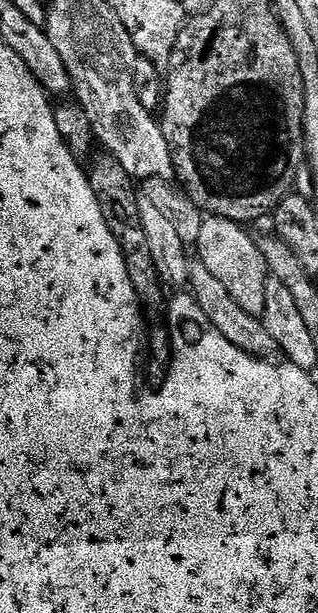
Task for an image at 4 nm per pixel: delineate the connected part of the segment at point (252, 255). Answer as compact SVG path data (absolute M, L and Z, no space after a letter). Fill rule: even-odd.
M208 216L202 220L195 250L199 253L197 255L198 260L207 267L213 277L225 286L225 290L231 296L231 299L249 315L262 318L265 309L265 285L269 274L265 257L259 249L256 240L250 237L246 231L248 230L244 226L227 221L226 218Z

